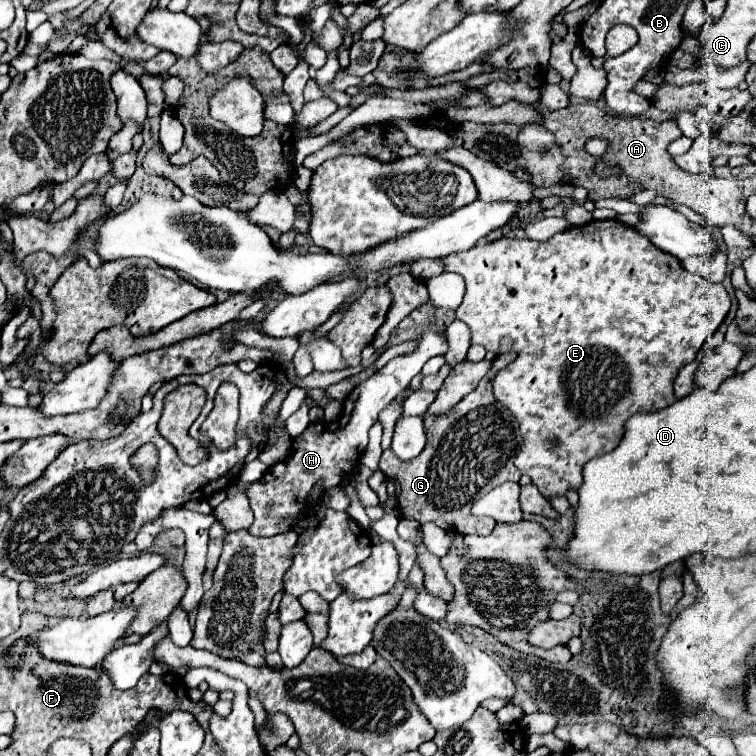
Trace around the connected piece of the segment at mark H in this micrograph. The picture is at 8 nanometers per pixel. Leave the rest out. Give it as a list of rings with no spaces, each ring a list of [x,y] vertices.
[[[423,325],[419,351],[415,351],[415,355],[393,359],[381,371],[361,381],[345,399],[345,413],[337,421],[333,423],[315,421],[303,431],[303,435],[293,439],[291,455],[285,461],[275,463],[271,469],[265,471],[265,475],[259,481],[247,487],[245,493],[249,497],[249,505],[255,517],[253,525],[247,531],[257,537],[271,537],[289,531],[291,521],[309,511],[309,497],[319,481],[323,481],[323,491],[327,491],[349,479],[357,467],[357,463],[353,461],[357,461],[367,447],[369,429],[377,423],[377,415],[397,397],[397,393],[401,393],[409,385],[409,381],[421,371],[429,357],[445,353],[447,339],[437,333],[435,325]]]

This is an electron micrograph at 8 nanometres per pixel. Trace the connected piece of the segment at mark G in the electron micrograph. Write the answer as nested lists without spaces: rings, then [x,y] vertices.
[[[515,351],[499,355],[481,385],[443,417],[423,415],[427,423],[427,447],[417,459],[401,461],[391,449],[383,451],[379,469],[395,483],[403,517],[419,523],[433,521],[441,529],[461,535],[489,535],[493,531],[495,519],[475,517],[471,507],[487,491],[505,481],[519,481],[521,477],[521,471],[515,467],[515,455],[519,451],[515,451],[515,439],[511,439],[511,423],[499,415],[491,391],[497,373],[516,357]]]

